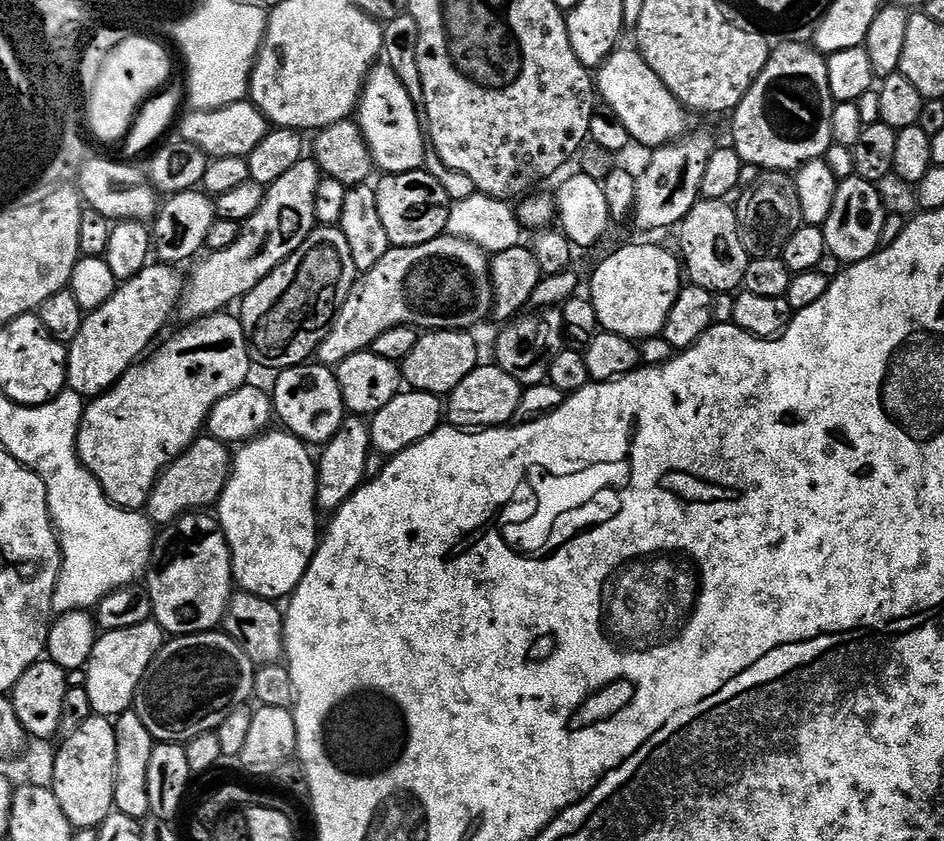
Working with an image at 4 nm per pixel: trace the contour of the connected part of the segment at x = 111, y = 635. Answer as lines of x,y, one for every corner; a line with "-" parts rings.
149,618
134,626
126,626
109,632
101,631
95,637
89,655
82,687
88,692
89,706
97,716
118,718
132,708
136,687
154,654
164,645
166,633
155,619

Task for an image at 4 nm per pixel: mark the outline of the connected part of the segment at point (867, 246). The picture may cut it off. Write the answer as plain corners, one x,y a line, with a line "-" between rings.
855,174
846,177
839,181
829,216
822,225
825,249
845,265
856,264
867,256
876,255
882,244
885,217
879,187

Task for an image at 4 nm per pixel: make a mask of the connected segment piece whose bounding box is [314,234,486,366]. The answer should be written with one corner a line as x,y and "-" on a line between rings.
447,234
422,242
422,246
389,247
382,262
363,273
352,285
317,346
315,359
327,366
341,364
350,354
371,349
378,334
397,328
399,324
420,330
459,325
459,320
476,304
483,272
485,275
486,256
482,249
468,240

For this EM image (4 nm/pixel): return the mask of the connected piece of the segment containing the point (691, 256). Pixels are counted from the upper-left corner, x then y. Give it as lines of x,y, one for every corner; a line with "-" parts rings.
701,198
678,225
679,255
682,257
687,279
713,294
735,293
744,283
744,271
750,261
748,252
742,246
742,238
738,238
736,209
728,203
727,199

